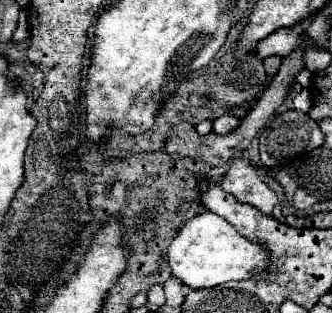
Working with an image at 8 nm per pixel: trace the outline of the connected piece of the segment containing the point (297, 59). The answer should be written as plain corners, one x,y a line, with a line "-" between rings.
297,48
293,54
287,56
287,60
283,60
281,64
281,70
277,72
277,76
271,80
269,88
265,90
265,94
257,100
257,104
249,110
249,114
241,120
241,124
231,132
231,134
223,134
223,136
217,136
215,132
211,134
197,134
195,126
189,124
189,122
179,122
173,126
173,132
169,134
167,142
165,142
165,150
173,156
173,158
183,158
183,156
191,156
191,158
199,158
203,162
207,162
209,166
225,166
229,162
229,158
237,156
241,150
245,150
251,140
255,138
257,130
269,120
269,116
283,104
283,100
287,98
287,88
295,82
295,76
299,74
299,70
303,68
303,52
301,48

